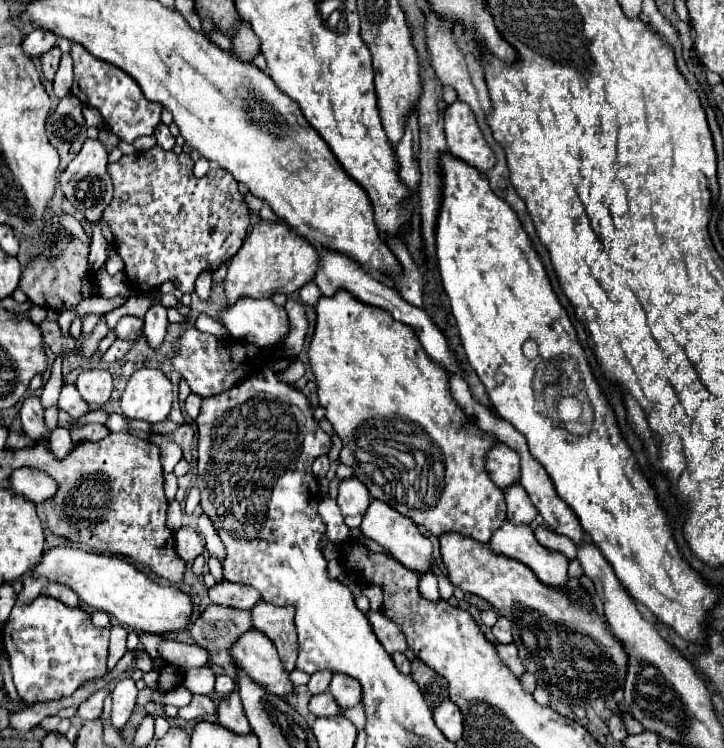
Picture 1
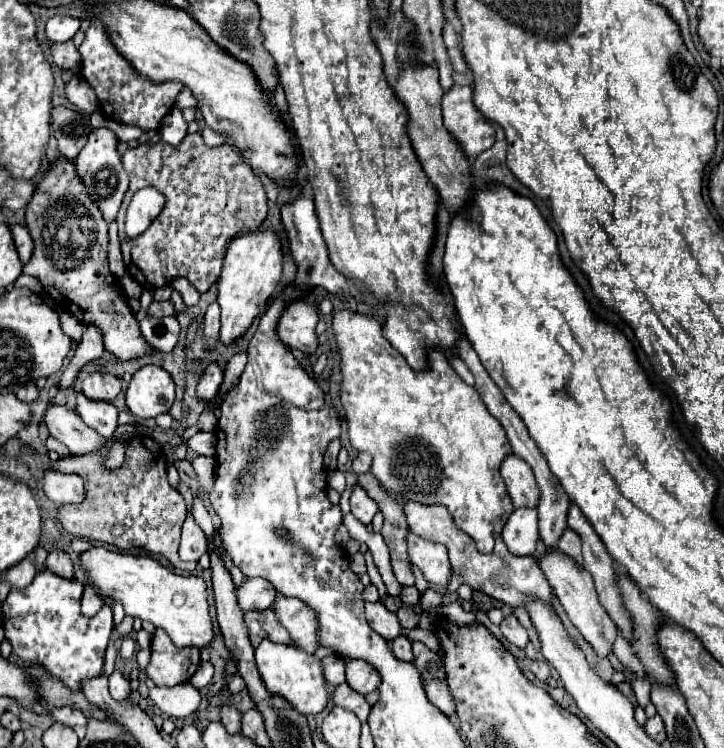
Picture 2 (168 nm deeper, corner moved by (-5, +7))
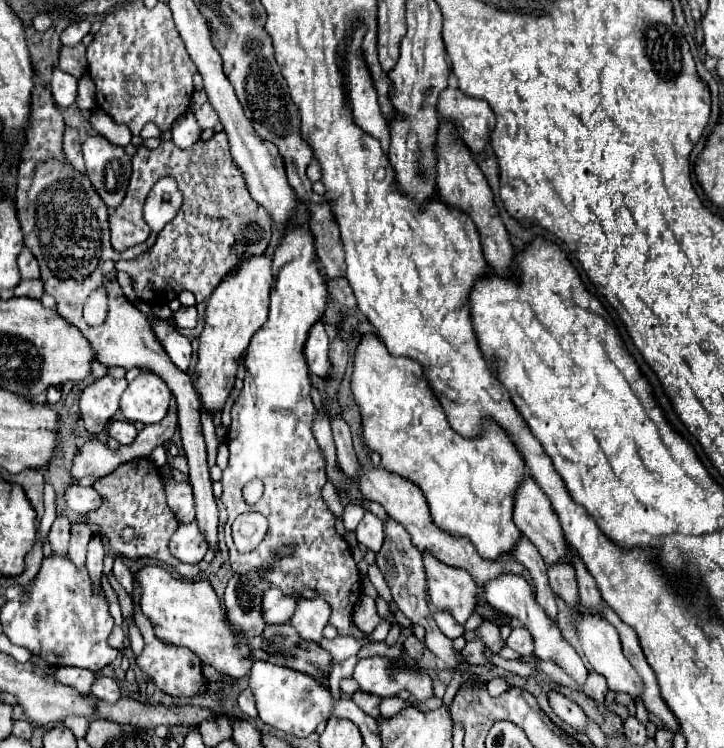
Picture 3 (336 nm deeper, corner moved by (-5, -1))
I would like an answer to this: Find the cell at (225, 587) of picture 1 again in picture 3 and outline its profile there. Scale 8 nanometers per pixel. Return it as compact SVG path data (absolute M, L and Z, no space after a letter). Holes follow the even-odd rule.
M268 586L262 596L262 618L266 624L284 624L296 610L296 600L284 596L278 588Z

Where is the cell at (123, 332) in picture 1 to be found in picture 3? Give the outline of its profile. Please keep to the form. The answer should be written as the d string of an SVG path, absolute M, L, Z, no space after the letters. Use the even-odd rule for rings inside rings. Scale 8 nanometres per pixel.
M182 306L180 310L176 310L172 314L172 322L176 324L176 328L194 328L196 326L196 320L198 320L198 314L196 314L196 308L188 308L188 306Z

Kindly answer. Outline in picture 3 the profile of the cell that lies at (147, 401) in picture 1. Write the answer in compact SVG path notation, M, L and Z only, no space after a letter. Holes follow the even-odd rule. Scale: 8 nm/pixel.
M144 372L124 390L120 410L128 422L154 424L166 416L170 398L166 382L152 372Z

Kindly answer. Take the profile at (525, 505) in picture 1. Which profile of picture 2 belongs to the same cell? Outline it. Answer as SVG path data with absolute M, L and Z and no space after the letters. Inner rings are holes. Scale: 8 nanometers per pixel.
M518 508L508 518L502 540L514 556L534 556L538 548L538 512L530 508Z

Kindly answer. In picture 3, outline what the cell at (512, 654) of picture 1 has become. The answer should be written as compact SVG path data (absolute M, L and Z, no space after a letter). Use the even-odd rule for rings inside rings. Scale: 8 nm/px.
M550 690L550 692L548 692L548 700L550 700L552 710L554 710L564 722L568 722L574 730L584 732L586 714L582 712L582 708L580 708L576 702L568 700L564 694L558 694L556 690Z

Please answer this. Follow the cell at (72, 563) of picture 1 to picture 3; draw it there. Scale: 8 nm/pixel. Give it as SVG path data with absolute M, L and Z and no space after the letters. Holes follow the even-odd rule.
M160 566L140 568L134 574L134 580L142 590L140 594L142 612L152 622L158 638L174 646L190 648L194 654L198 654L198 658L204 664L210 664L232 678L242 678L250 672L252 666L250 648L246 642L242 644L236 642L234 638L236 630L224 618L218 604L218 596L210 582L182 582Z

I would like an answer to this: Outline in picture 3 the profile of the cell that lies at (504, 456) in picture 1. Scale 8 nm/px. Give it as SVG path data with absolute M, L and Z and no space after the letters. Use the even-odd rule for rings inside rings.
M528 474L520 488L516 490L516 502L514 502L514 524L520 528L520 532L532 540L540 554L544 556L544 562L546 564L552 564L556 562L558 558L564 556L566 552L566 542L564 542L564 534L562 534L562 528L560 528L560 522L558 522L558 516L554 514L552 506L550 506L550 500L546 498L546 494L542 494L542 488L538 486L538 482L534 482L534 478Z

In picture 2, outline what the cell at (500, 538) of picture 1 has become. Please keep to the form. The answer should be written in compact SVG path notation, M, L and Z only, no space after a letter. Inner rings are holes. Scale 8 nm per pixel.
M546 550L544 556L538 560L540 568L544 570L546 580L550 582L554 594L558 596L562 608L566 610L570 622L580 630L580 634L584 636L584 640L594 648L594 652L602 658L608 658L608 654L612 652L612 644L616 640L616 626L610 620L610 616L606 614L606 610L600 606L598 602L598 594L594 590L594 582L590 578L590 574L576 562L570 562L562 552L558 550Z

